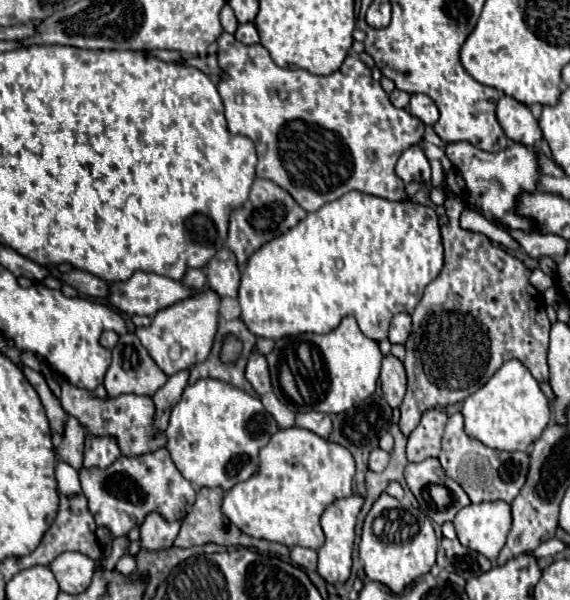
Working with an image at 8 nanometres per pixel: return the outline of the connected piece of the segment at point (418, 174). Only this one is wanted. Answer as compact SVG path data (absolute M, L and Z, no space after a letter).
M410 146L408 150L402 152L398 164L396 164L396 174L406 182L430 182L430 164L428 158L424 156L420 146Z

